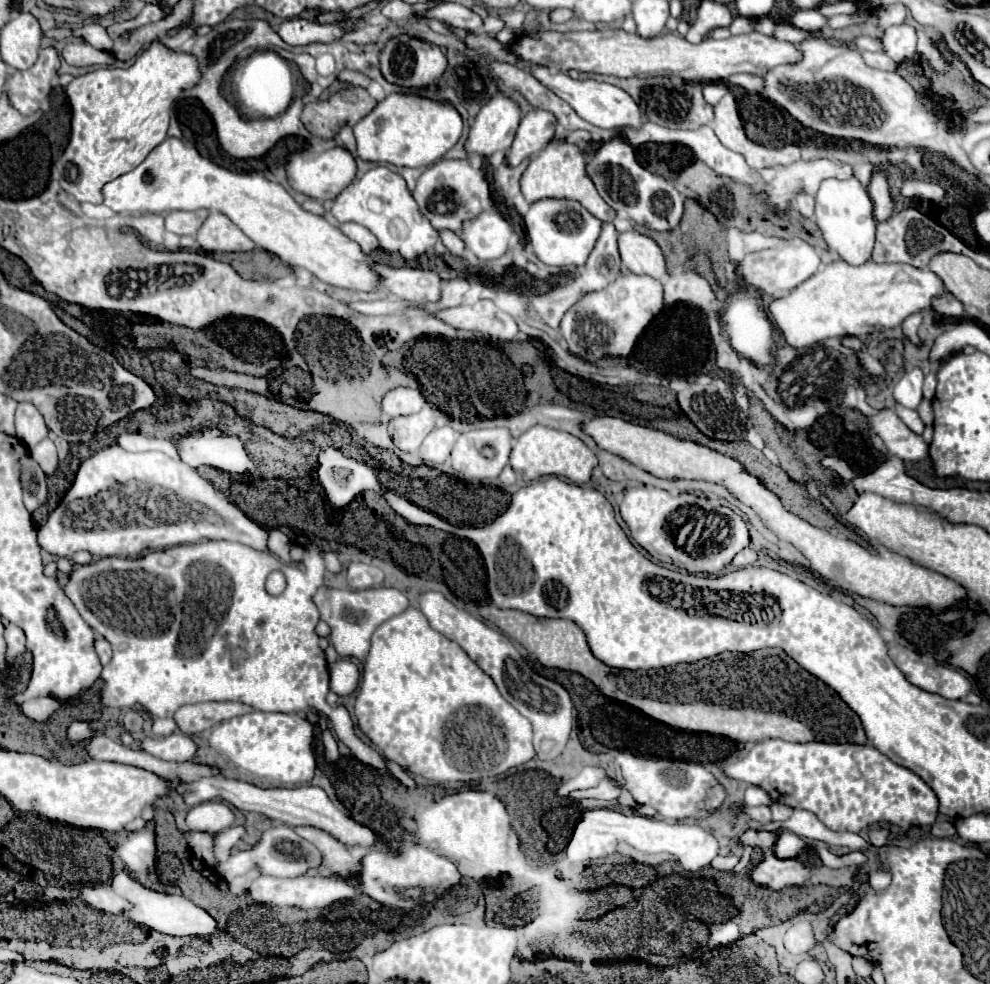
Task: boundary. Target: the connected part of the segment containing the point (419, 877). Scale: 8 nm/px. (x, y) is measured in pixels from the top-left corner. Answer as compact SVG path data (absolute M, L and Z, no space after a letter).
M398 843L398 849L400 849L400 855L396 857L382 853L382 851L368 851L366 857L362 859L364 893L376 899L378 903L388 905L388 907L398 907L398 909L412 909L416 905L438 899L446 889L462 881L462 873L446 857L418 843Z

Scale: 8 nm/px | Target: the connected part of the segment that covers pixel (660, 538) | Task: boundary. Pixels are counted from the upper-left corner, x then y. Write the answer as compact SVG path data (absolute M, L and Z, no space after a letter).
M634 487L628 489L624 495L624 501L620 503L620 515L626 521L626 525L630 527L632 537L656 559L656 561L676 561L678 559L678 547L674 545L672 535L666 531L668 519L670 515L680 509L680 505L692 505L692 503L684 503L686 495L670 495L664 489L648 489L648 487Z

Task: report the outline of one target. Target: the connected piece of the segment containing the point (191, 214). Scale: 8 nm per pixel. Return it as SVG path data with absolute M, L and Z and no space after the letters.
M206 209L170 211L166 213L166 229L176 235L196 235L206 217L208 217Z

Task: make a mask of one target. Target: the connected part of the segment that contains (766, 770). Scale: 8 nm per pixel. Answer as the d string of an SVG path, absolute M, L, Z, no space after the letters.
M766 739L752 747L748 757L734 765L724 765L726 775L762 787L774 803L814 813L832 831L862 831L872 825L888 823L902 831L918 825L932 825L938 817L936 793L910 769L892 763L872 745L836 745L836 743L788 743L782 739Z

